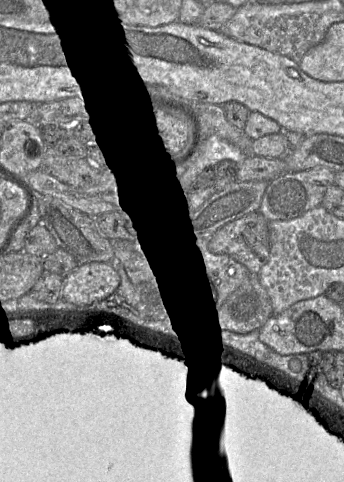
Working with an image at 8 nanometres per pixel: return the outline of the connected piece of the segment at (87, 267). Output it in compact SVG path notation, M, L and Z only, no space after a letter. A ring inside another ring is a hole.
M110 262L79 264L63 276L61 298L74 305L90 305L111 295L120 284L118 271Z

